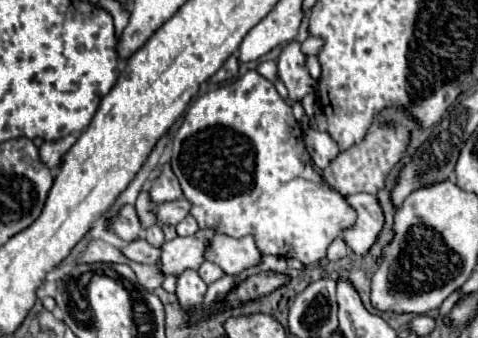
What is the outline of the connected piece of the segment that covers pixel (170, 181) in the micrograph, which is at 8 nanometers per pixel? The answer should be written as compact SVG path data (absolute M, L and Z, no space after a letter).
M165 166L163 174L161 174L159 180L151 186L149 194L151 194L151 200L153 200L155 204L169 202L169 200L179 200L179 198L183 196L181 186L179 186L179 180L175 178L171 166Z

